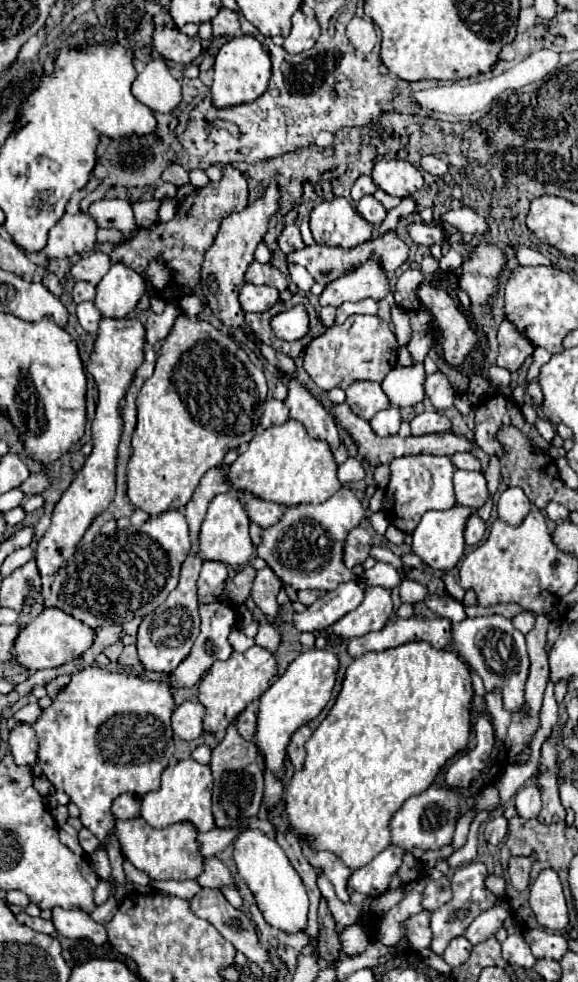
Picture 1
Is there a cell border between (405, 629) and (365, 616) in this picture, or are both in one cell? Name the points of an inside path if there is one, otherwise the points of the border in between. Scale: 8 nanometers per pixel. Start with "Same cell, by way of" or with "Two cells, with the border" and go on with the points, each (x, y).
Two cells, with the border (346, 641), (352, 638), (357, 638), (358, 636), (364, 636), (364, 634), (368, 634), (368, 632), (381, 630), (387, 624), (387, 621), (390, 620)

